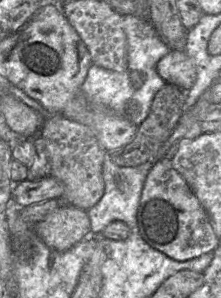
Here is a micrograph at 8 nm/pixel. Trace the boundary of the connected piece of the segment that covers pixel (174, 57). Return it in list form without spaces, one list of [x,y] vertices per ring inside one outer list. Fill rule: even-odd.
[[[172,49],[157,63],[156,69],[166,83],[185,92],[192,88],[196,80],[194,63],[183,49]]]

